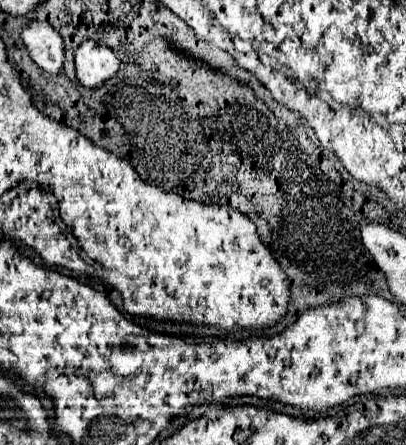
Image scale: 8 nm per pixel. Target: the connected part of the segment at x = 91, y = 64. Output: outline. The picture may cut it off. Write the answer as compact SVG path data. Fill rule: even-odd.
M88 39L76 47L74 65L76 77L84 87L98 87L106 79L116 75L116 71L120 69L120 59L118 53L110 47Z

